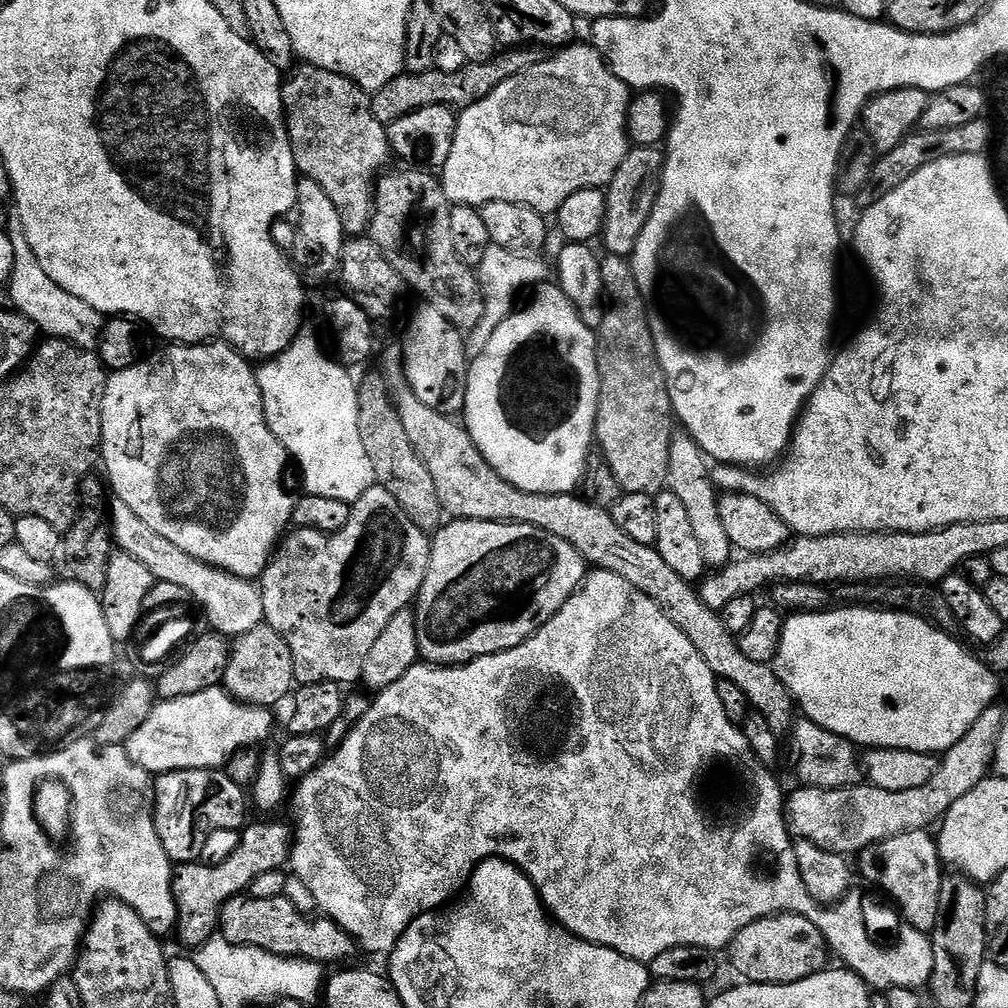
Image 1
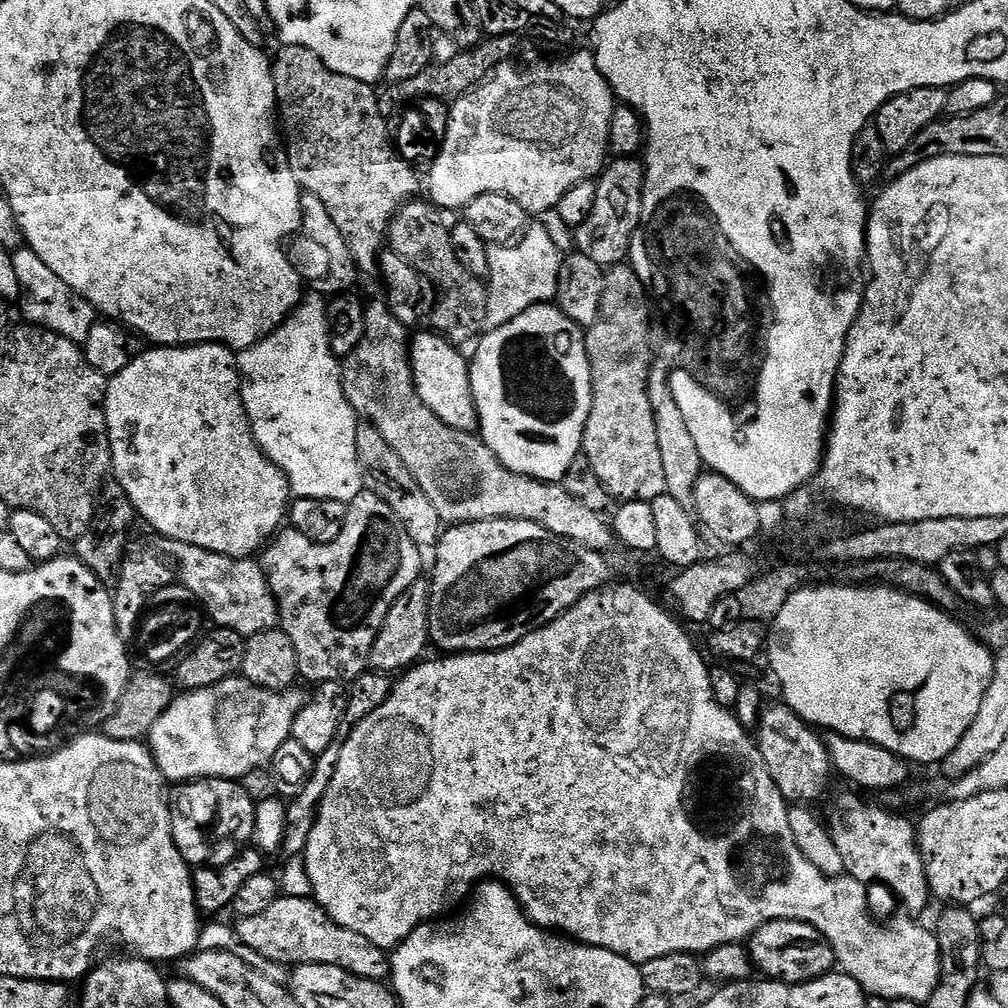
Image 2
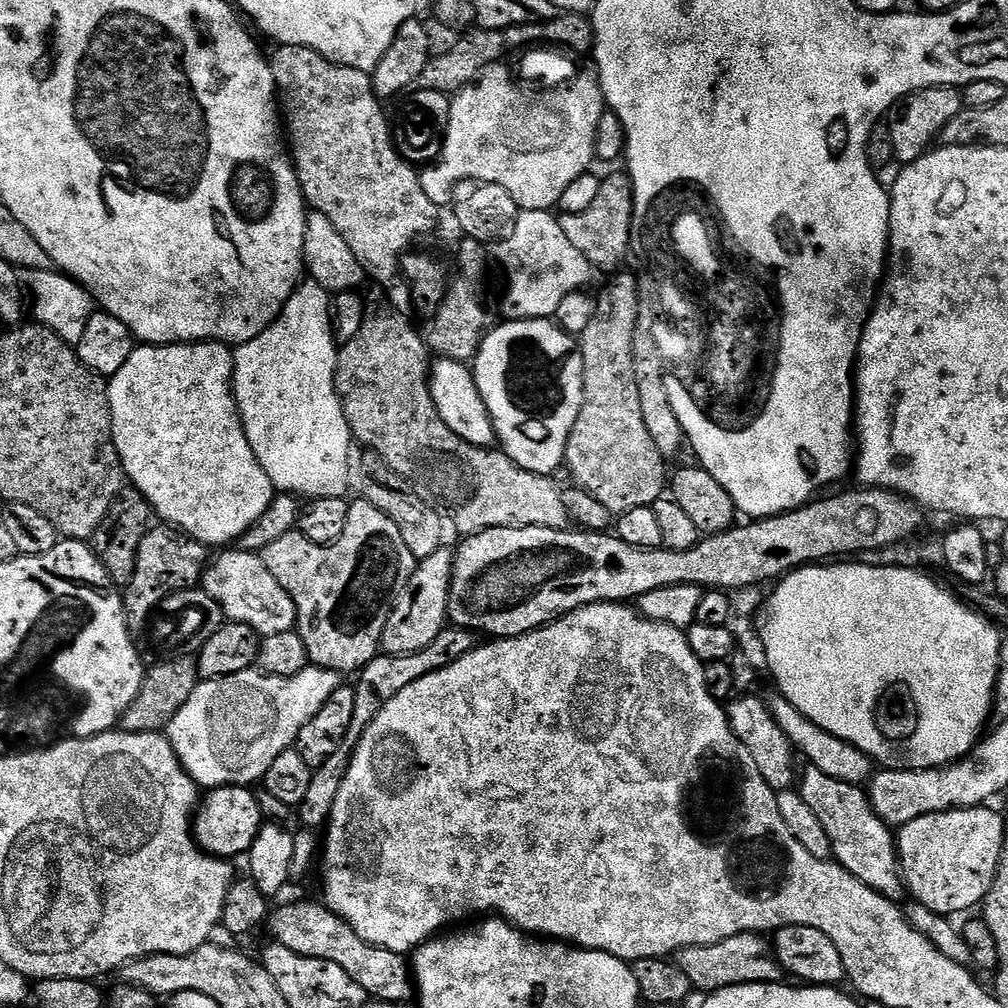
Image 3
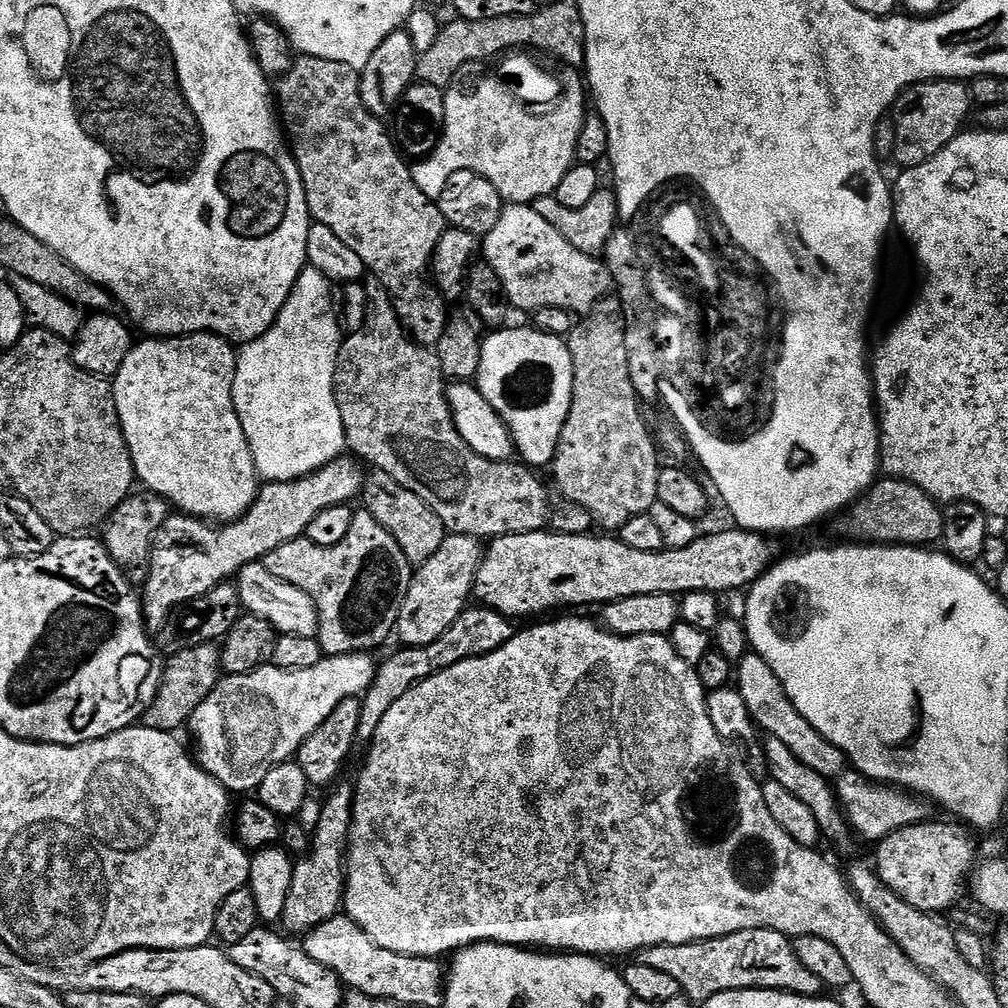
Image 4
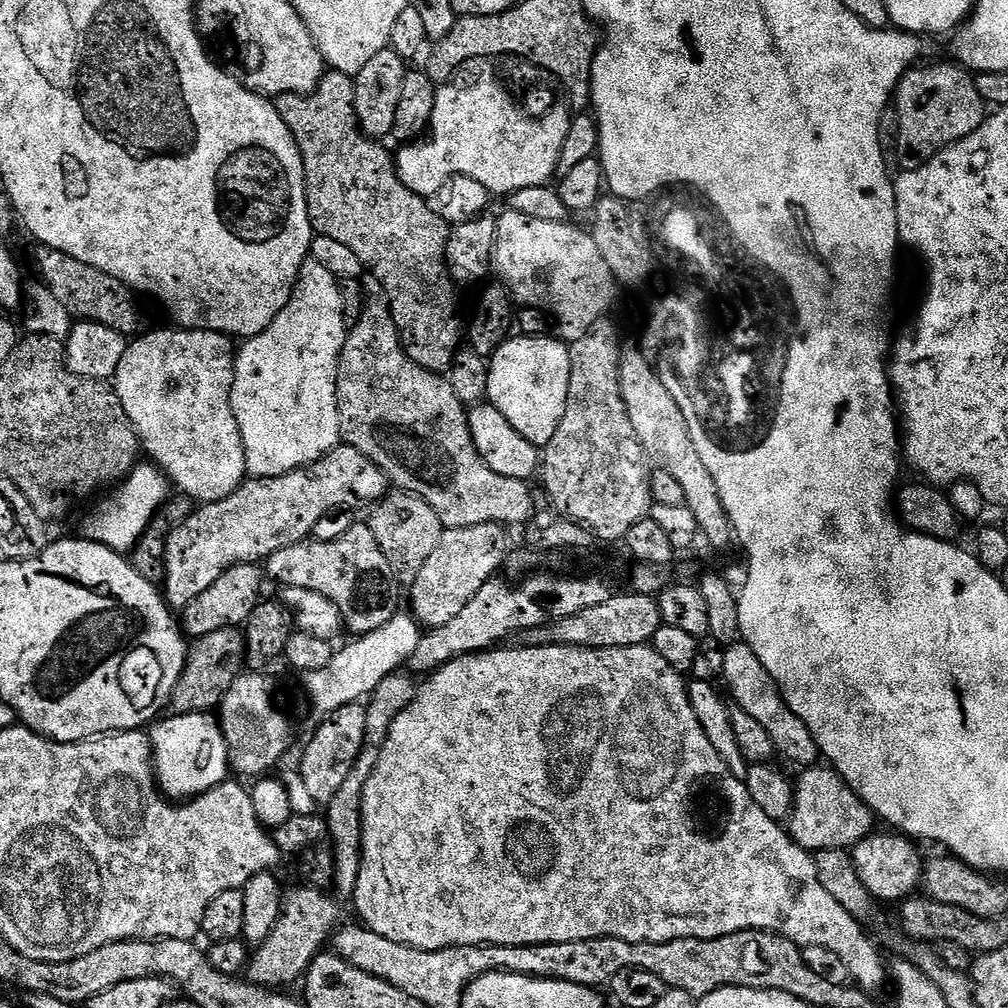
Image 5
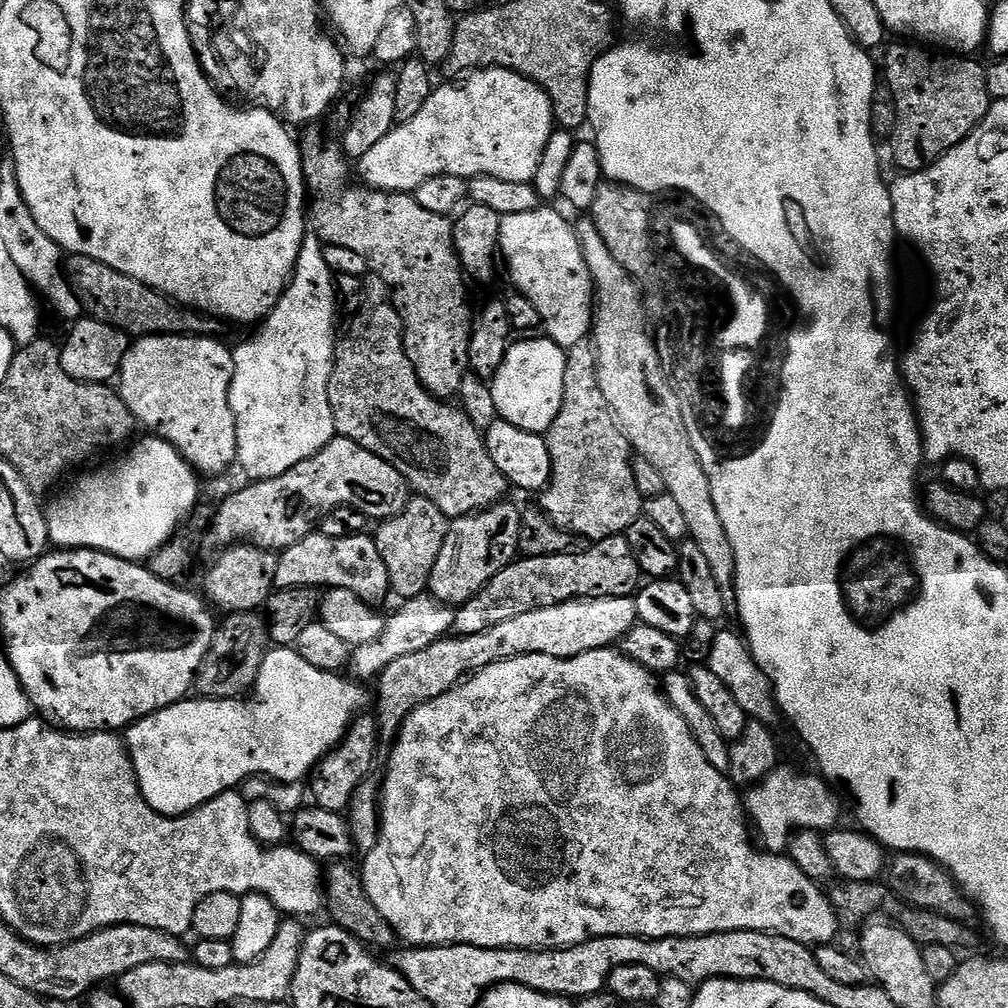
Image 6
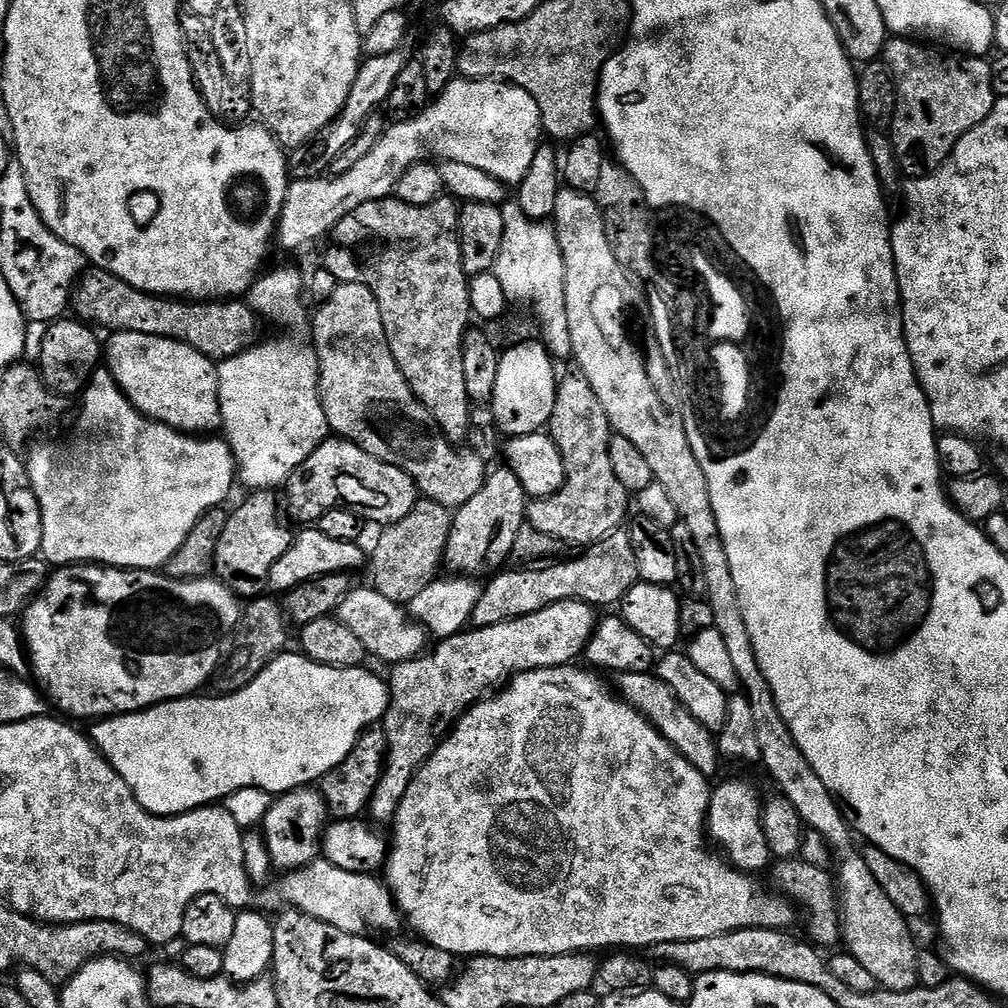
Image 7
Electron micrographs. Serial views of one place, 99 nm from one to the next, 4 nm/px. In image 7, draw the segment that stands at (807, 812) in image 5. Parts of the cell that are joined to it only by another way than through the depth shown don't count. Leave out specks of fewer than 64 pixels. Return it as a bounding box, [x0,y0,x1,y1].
[706,780,773,874]

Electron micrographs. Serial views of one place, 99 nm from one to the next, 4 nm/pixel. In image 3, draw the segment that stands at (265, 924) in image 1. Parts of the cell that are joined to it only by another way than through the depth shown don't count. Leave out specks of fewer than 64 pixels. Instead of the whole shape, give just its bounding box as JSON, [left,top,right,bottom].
[266,903,414,1004]

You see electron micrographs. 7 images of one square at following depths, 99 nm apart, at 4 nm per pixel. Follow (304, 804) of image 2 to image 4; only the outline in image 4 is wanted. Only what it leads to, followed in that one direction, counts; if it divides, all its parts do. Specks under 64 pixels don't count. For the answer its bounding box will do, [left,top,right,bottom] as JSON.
[357,606,518,745]

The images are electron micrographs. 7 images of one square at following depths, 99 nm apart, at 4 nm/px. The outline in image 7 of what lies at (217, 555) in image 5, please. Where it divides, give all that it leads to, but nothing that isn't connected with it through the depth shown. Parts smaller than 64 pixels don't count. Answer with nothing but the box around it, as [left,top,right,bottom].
[282,438,418,526]

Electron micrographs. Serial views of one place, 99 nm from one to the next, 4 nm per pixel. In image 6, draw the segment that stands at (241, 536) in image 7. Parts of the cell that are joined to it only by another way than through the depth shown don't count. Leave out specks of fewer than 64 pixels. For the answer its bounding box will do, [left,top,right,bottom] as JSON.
[203,542,277,613]

